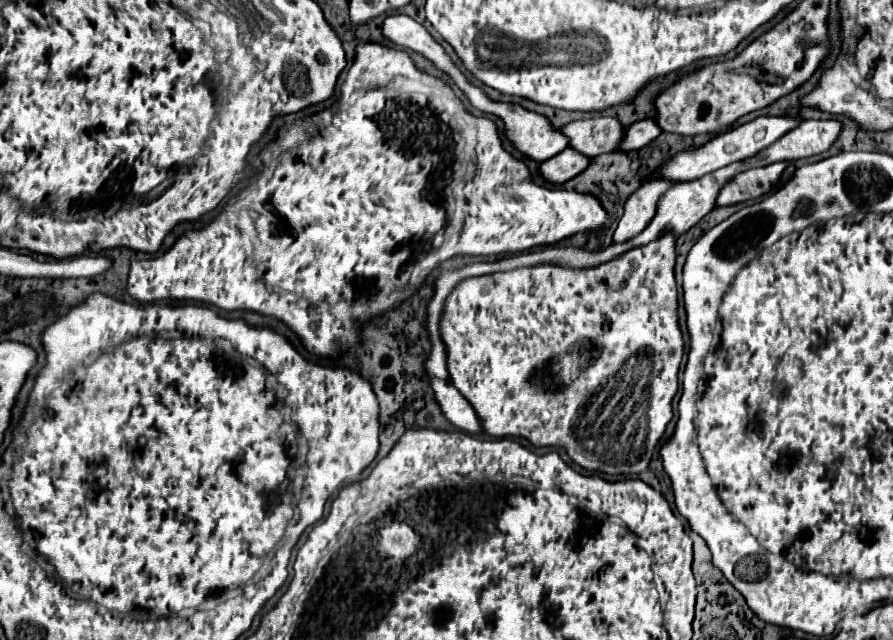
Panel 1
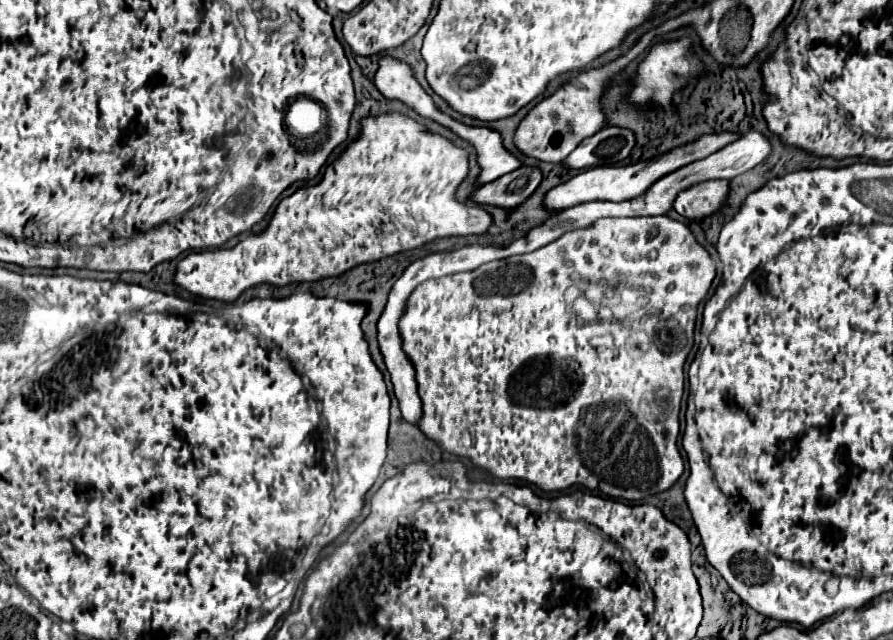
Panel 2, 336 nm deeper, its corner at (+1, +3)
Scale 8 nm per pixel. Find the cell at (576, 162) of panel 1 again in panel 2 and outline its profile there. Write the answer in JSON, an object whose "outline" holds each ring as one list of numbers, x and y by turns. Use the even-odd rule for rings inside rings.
{"outline":[[519,167,501,179,495,179,475,189,469,199,479,205,513,209,523,203,541,183,541,171,537,167]]}

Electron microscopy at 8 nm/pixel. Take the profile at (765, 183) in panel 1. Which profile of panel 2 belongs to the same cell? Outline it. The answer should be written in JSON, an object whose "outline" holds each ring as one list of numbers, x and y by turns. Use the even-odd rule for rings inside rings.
{"outline":[[723,179,697,183,695,187,689,187,677,195,673,209,687,219,693,219,693,221,703,219,715,213,725,203,725,197,729,193,727,189,729,189,729,183]]}

